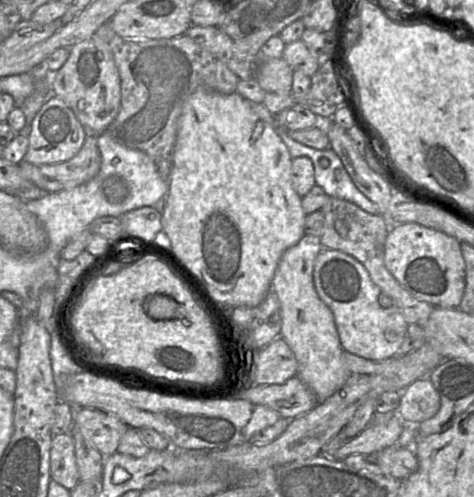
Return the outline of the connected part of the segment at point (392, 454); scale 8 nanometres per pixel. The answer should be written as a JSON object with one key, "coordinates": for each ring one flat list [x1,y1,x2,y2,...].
{"coordinates":[[395,445,375,454,383,474,395,479,404,480,419,468,418,459,412,448]]}

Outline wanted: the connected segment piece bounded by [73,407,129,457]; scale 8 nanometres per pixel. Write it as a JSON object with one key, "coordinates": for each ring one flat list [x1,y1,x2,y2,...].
{"coordinates":[[73,407,73,423,80,426,105,457,117,452,120,440,129,428,117,416,94,408]]}

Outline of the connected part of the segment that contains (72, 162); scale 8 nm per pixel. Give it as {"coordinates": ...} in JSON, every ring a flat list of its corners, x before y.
{"coordinates":[[88,133,81,150,64,162,36,165,23,160,19,163,22,176,44,193,71,189,88,182,98,174,101,166,97,136]]}

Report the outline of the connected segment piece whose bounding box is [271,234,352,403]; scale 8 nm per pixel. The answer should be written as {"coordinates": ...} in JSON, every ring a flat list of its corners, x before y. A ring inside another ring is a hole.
{"coordinates":[[304,234,282,254,271,282,271,289,279,298,282,326,280,336,293,351,297,362,297,376,314,393,319,403,341,389,352,373,344,361,334,315,318,296,313,279,315,260,322,250,320,237]]}

